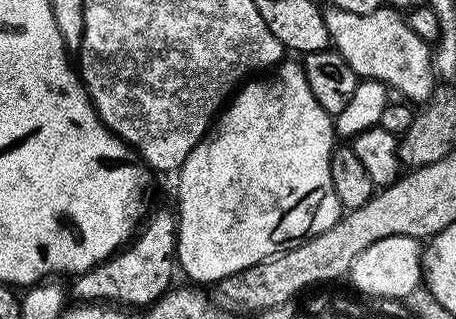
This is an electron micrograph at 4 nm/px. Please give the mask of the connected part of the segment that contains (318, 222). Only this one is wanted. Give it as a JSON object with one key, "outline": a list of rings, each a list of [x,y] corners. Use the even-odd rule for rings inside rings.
{"outline":[[[285,59],[276,65],[274,71],[265,80],[261,78],[252,78],[247,81],[229,99],[226,107],[217,115],[210,134],[190,150],[186,162],[178,170],[176,180],[176,200],[180,203],[180,212],[178,211],[178,235],[176,238],[176,259],[181,273],[185,272],[189,276],[189,281],[195,282],[200,286],[212,286],[217,282],[224,280],[230,274],[238,274],[258,262],[268,260],[271,256],[278,256],[281,252],[287,252],[288,249],[303,244],[311,236],[322,234],[330,230],[330,226],[337,224],[342,215],[342,209],[338,198],[334,194],[334,182],[330,182],[330,158],[334,151],[334,145],[338,137],[334,127],[333,117],[328,115],[322,106],[318,106],[318,101],[314,99],[314,94],[310,94],[310,85],[306,83],[306,74],[304,73],[303,63]]]}

